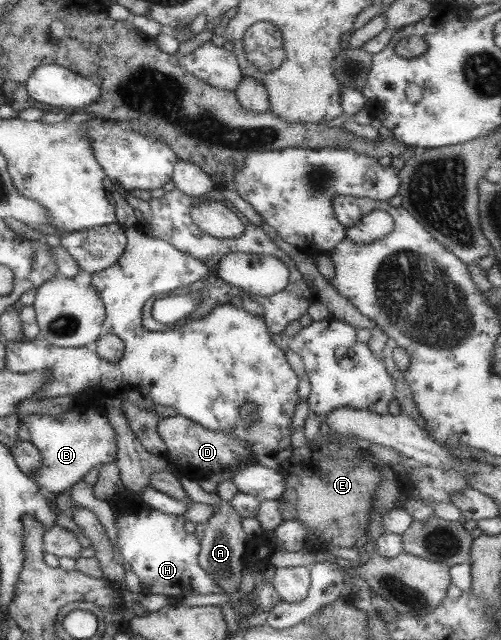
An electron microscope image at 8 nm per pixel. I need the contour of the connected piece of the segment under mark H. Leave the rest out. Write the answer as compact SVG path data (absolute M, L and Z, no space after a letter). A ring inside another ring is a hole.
M116 496L108 500L109 506L114 513L114 526L117 529L117 549L124 564L130 566L131 571L138 576L139 584L143 592L149 594L164 594L164 596L186 596L186 594L218 593L219 588L210 580L210 577L200 569L198 565L198 551L200 545L196 541L194 531L189 524L185 524L183 515L162 514L149 506L136 508L124 508L118 510L118 504L122 504L124 498Z

